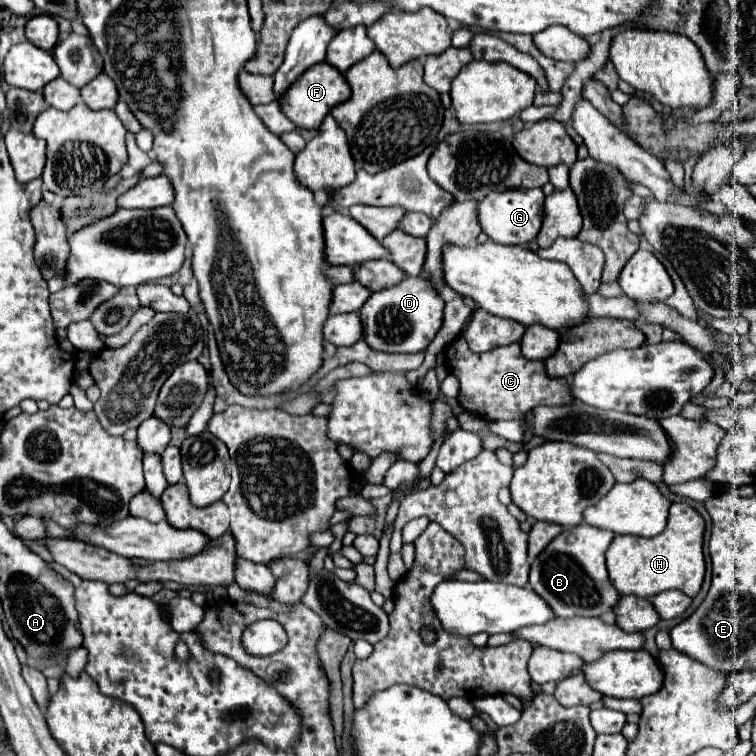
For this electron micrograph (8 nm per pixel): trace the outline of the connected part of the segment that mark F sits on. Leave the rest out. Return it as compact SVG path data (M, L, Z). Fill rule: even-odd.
M318 63L314 67L308 67L300 79L294 81L294 85L278 97L280 111L302 129L318 129L324 117L330 113L330 109L350 97L350 85L344 79L344 75L338 69L332 69L328 63Z

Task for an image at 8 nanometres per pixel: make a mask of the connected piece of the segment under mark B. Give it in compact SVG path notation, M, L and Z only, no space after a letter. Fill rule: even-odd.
M592 525L568 527L530 567L530 585L532 589L548 601L552 611L558 617L600 617L604 611L610 611L620 593L608 579L604 553L612 543L614 533L596 529Z

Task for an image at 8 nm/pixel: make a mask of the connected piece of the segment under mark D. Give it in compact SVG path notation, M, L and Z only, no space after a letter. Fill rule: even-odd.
M406 277L402 283L372 293L362 305L360 319L364 325L364 341L382 353L418 353L424 351L442 325L444 301L424 277Z

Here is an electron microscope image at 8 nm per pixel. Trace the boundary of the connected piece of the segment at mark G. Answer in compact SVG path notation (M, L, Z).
M508 189L502 193L490 193L482 201L478 201L476 213L482 231L492 241L502 245L526 245L540 231L542 205L544 205L542 189Z

